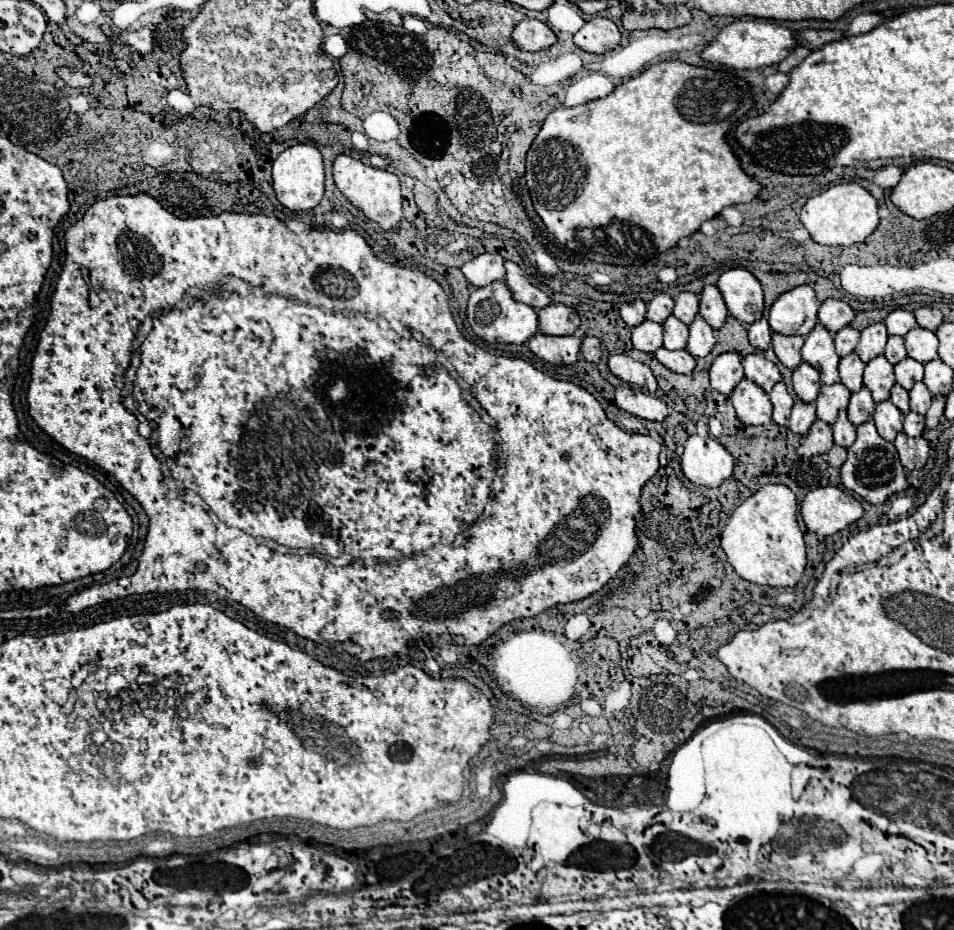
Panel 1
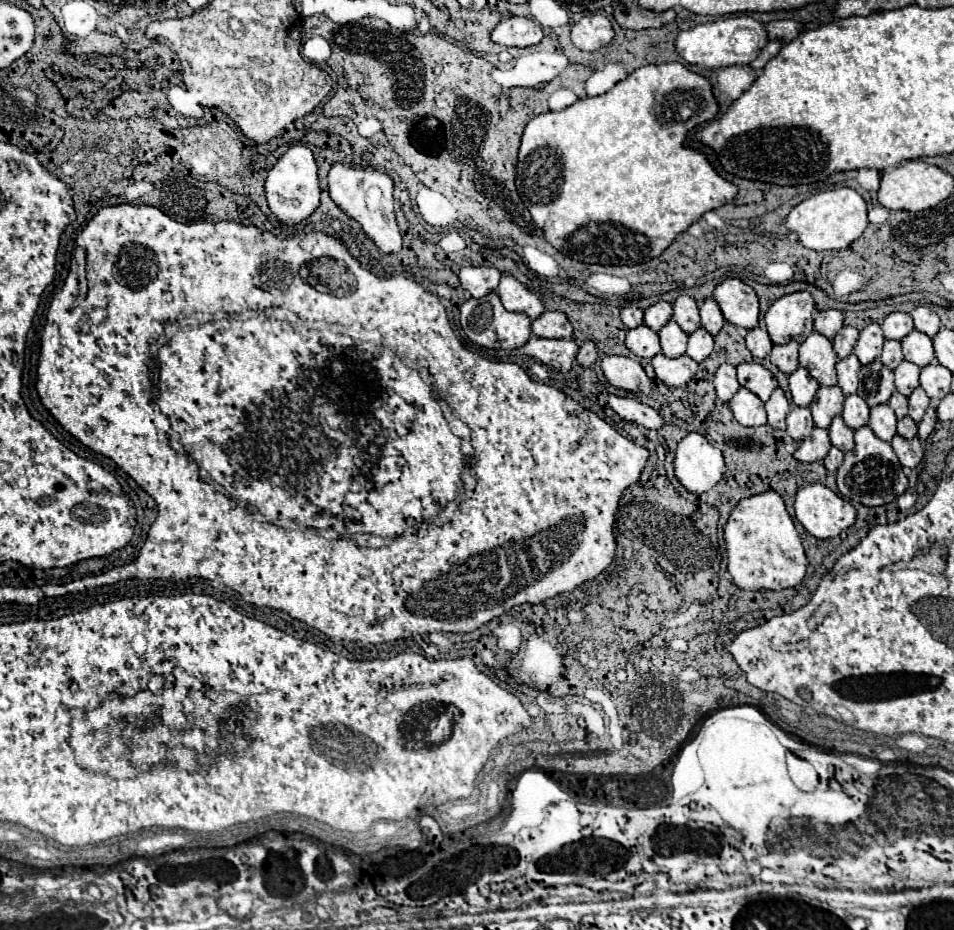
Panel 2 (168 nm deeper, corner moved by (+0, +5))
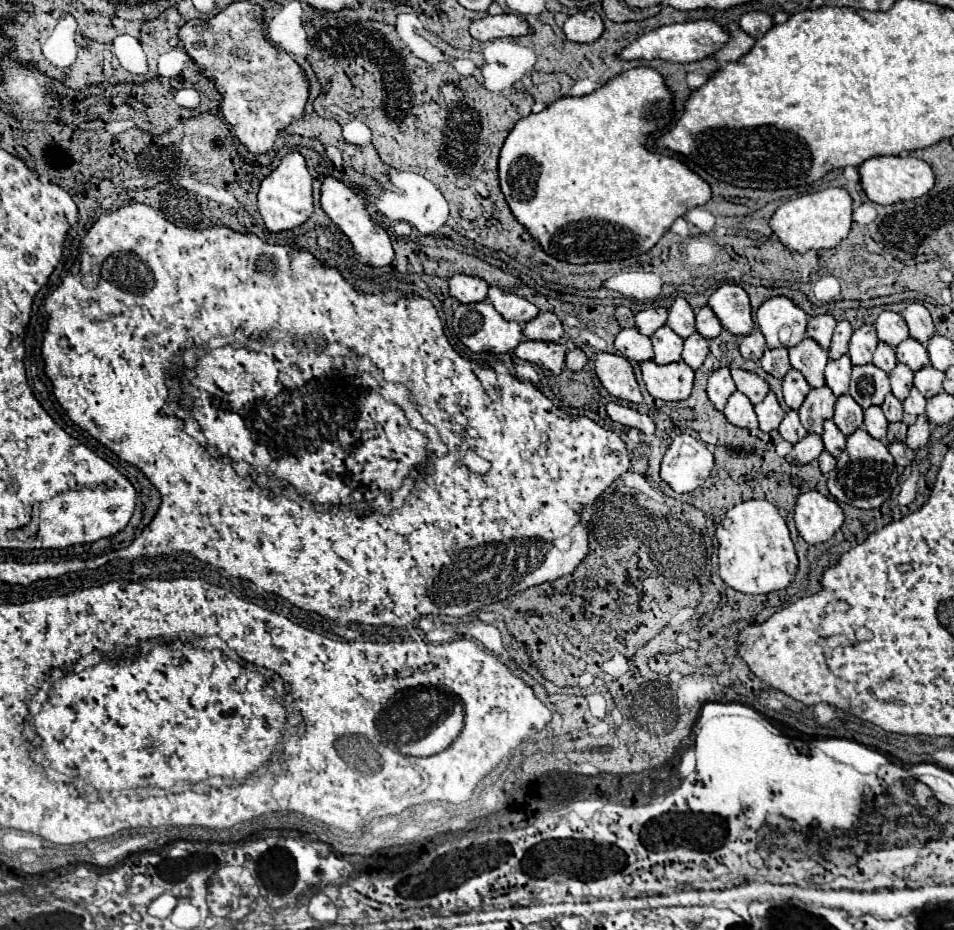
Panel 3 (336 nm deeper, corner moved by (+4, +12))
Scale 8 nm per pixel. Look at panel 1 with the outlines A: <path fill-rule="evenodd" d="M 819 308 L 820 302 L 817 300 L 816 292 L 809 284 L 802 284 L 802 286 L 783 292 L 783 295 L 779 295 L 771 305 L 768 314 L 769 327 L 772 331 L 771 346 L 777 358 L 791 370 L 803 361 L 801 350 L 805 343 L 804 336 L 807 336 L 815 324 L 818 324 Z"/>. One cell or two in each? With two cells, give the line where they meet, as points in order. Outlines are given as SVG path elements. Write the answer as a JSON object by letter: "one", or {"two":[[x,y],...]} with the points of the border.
{"A":{"two":[[772,332],[799,334],[803,337]]}}

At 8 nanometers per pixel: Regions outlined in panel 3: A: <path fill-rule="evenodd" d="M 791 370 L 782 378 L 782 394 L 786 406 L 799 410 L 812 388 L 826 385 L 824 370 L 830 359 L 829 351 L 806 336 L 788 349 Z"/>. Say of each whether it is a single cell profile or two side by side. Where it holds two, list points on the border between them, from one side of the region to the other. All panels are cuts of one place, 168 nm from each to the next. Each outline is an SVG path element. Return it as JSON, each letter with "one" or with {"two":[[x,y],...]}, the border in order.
{"A":{"two":[[791,367],[796,369],[812,387]]}}

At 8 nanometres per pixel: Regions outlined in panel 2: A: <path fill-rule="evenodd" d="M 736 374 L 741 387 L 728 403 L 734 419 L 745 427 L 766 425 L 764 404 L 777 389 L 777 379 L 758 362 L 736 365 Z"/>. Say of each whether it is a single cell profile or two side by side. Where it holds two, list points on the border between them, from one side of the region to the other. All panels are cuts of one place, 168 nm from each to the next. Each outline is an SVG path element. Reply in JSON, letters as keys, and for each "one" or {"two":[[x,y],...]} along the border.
{"A":{"two":[[741,387],[745,386],[763,404]]}}

